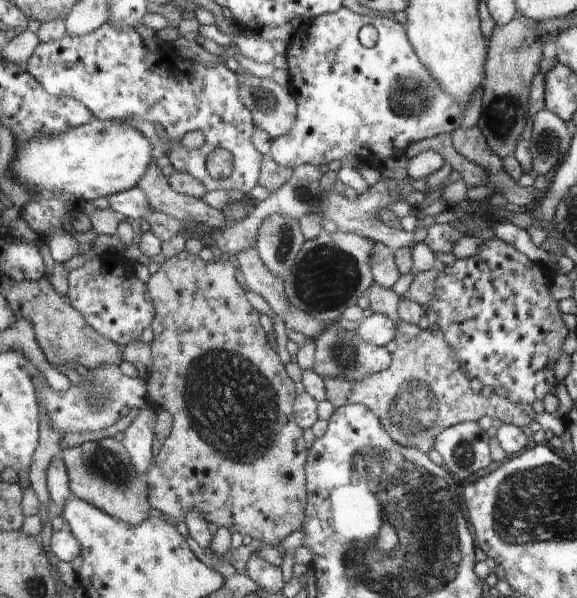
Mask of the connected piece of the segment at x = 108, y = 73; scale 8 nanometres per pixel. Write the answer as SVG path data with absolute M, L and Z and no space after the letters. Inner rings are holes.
M109 21L97 31L84 36L68 33L63 39L41 43L27 68L51 93L59 97L73 97L85 103L99 119L126 121L138 116L141 121L162 124L167 137L171 139L171 151L167 156L175 169L201 179L201 183L208 185L209 192L233 189L237 185L237 190L249 194L249 191L259 182L264 157L252 142L257 127L252 112L245 107L240 97L242 78L225 63L205 65L193 59L185 59L175 47L175 43L169 41L161 43L156 51L149 51L137 27L135 29L117 27L117 23ZM193 131L203 131L207 137L207 145L199 149L185 147L184 137ZM219 148L235 153L237 173L239 173L237 177L229 177L227 181L217 181L219 179L211 175L208 167L209 155Z

